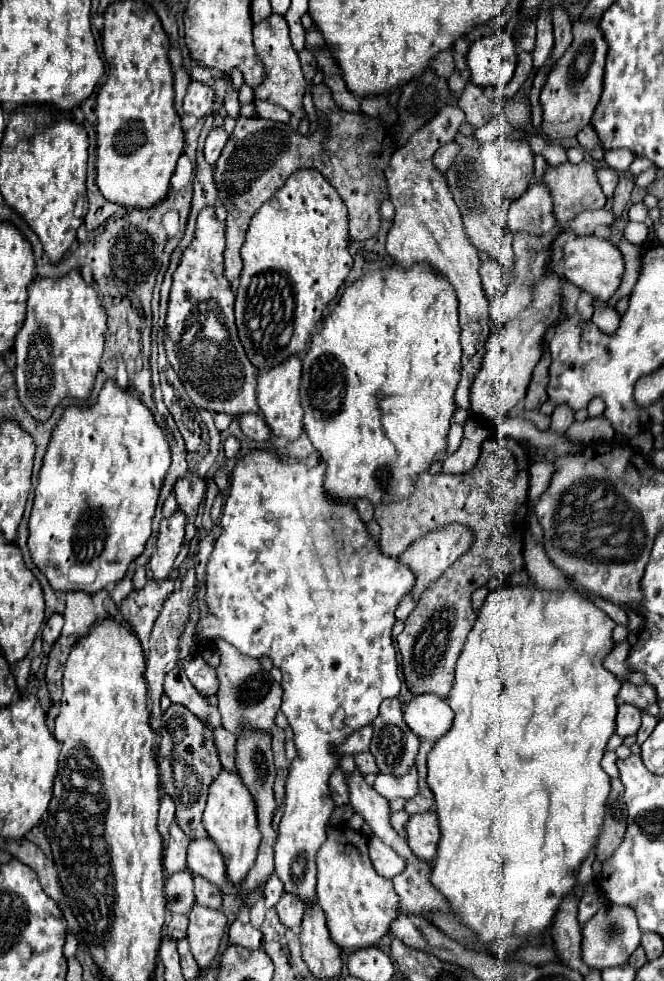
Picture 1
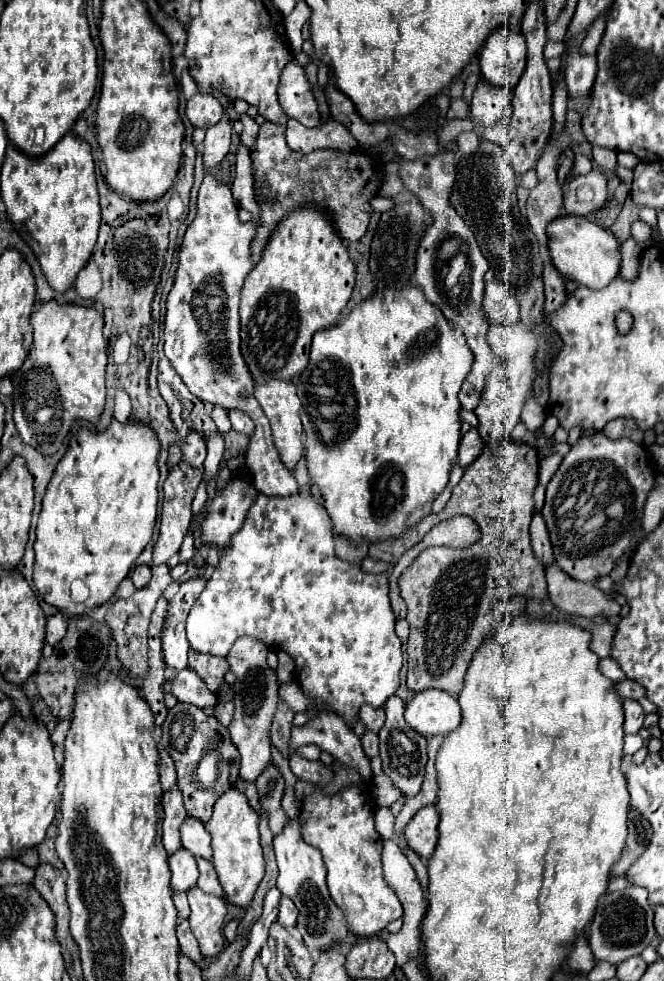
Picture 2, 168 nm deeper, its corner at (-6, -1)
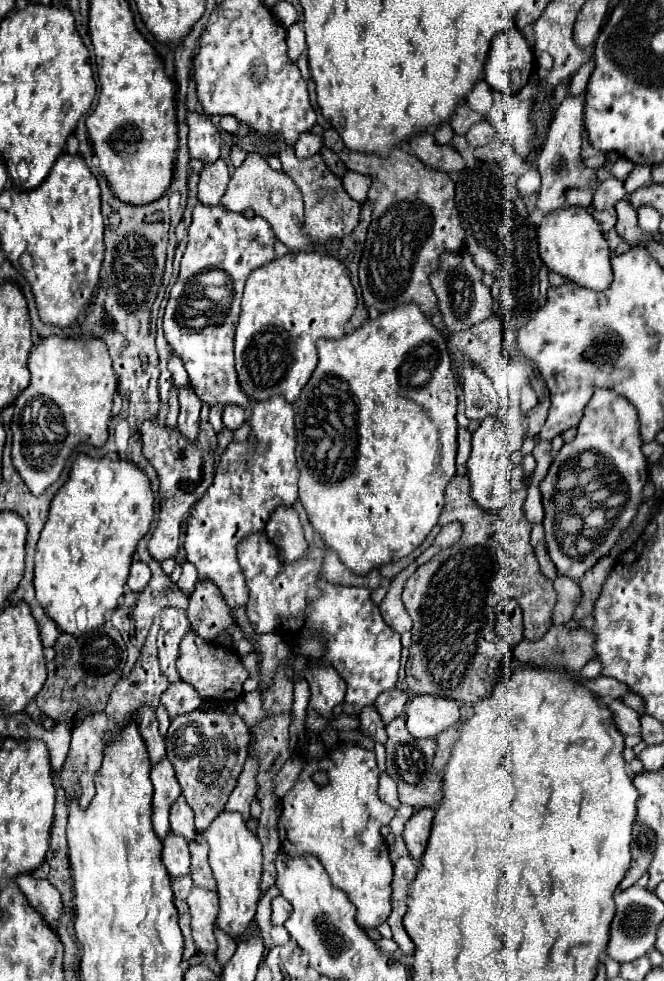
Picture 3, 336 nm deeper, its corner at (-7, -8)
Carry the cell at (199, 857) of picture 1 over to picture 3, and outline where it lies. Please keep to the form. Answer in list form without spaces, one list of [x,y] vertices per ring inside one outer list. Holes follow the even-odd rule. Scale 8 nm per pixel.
[[[180,794],[180,798],[176,798],[176,802],[170,806],[170,828],[184,836],[188,842],[194,840],[198,834],[194,830],[194,812],[188,806],[186,798]]]

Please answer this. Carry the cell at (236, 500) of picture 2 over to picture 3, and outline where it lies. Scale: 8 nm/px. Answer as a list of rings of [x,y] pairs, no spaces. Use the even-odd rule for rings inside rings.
[[[274,396],[272,400],[256,402],[248,420],[252,432],[244,442],[232,440],[226,450],[220,456],[220,462],[216,466],[216,476],[210,488],[204,492],[204,496],[192,506],[192,510],[186,514],[186,532],[184,532],[184,550],[186,560],[192,562],[198,570],[198,582],[210,580],[218,586],[222,598],[226,600],[228,608],[246,606],[248,602],[248,586],[244,572],[238,564],[238,544],[248,538],[250,534],[262,532],[268,516],[278,508],[286,506],[292,508],[298,500],[298,484],[296,484],[296,428],[294,428],[294,406],[286,400],[280,400],[280,396]]]

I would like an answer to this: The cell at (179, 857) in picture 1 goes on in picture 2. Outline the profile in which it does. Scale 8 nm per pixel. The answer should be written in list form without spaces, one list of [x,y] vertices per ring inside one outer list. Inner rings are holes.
[[[175,787],[169,793],[163,793],[163,845],[167,855],[173,855],[181,849],[181,835],[179,829],[187,819],[187,811],[183,807],[183,799],[179,789]]]

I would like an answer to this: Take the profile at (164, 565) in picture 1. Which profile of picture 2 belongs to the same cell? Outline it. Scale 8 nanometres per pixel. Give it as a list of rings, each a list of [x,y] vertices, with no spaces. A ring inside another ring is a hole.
[[[179,463],[177,469],[169,469],[169,477],[165,481],[165,497],[163,497],[163,509],[161,509],[161,527],[159,527],[159,539],[153,549],[153,563],[155,565],[165,565],[171,555],[175,555],[183,543],[183,537],[189,529],[191,523],[191,503],[195,499],[197,487],[201,483],[201,473],[199,469],[191,469],[187,463]]]

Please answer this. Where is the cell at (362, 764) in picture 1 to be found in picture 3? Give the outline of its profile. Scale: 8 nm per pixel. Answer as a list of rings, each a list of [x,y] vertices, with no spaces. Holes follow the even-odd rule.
[[[368,704],[362,708],[362,712],[358,714],[358,720],[360,720],[360,728],[364,734],[372,736],[376,742],[384,744],[386,742],[386,732],[384,732],[384,722],[376,710],[374,704]]]

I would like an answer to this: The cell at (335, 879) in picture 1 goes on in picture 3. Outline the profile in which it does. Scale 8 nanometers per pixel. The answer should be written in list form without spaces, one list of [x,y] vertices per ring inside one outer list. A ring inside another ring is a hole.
[[[342,744],[342,746],[332,746],[326,752],[326,756],[320,760],[308,760],[304,756],[300,756],[300,760],[302,760],[302,770],[298,774],[298,780],[280,800],[282,806],[278,816],[280,850],[292,858],[304,854],[316,856],[326,868],[326,872],[330,874],[332,884],[344,890],[350,902],[356,906],[356,922],[362,928],[376,928],[378,924],[386,922],[392,910],[390,906],[392,862],[388,856],[388,846],[380,836],[380,826],[388,824],[394,818],[394,810],[386,802],[382,802],[376,794],[380,770],[376,768],[374,752],[360,748],[356,744]],[[324,776],[328,778],[328,784],[320,788],[314,778],[324,778]]]

